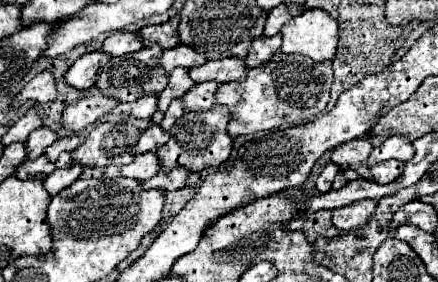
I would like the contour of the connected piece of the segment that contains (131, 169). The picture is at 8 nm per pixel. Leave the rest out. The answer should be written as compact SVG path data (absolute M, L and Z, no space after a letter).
M143 153L143 155L137 155L137 159L133 159L127 165L109 165L109 169L105 169L105 179L131 177L131 179L145 181L157 173L159 173L157 155L155 153Z

